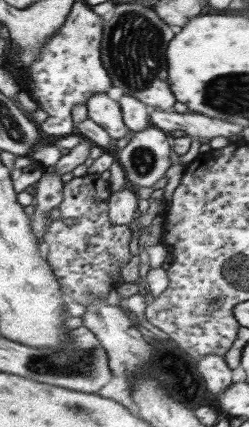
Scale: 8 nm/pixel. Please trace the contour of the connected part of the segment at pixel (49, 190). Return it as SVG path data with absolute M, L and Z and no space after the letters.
M55 168L45 172L45 175L38 181L36 193L34 196L35 214L32 219L32 228L34 228L34 236L38 238L40 247L43 250L42 256L49 257L47 250L46 232L48 232L48 224L50 224L50 211L56 209L64 201L65 184L60 179L59 173Z

